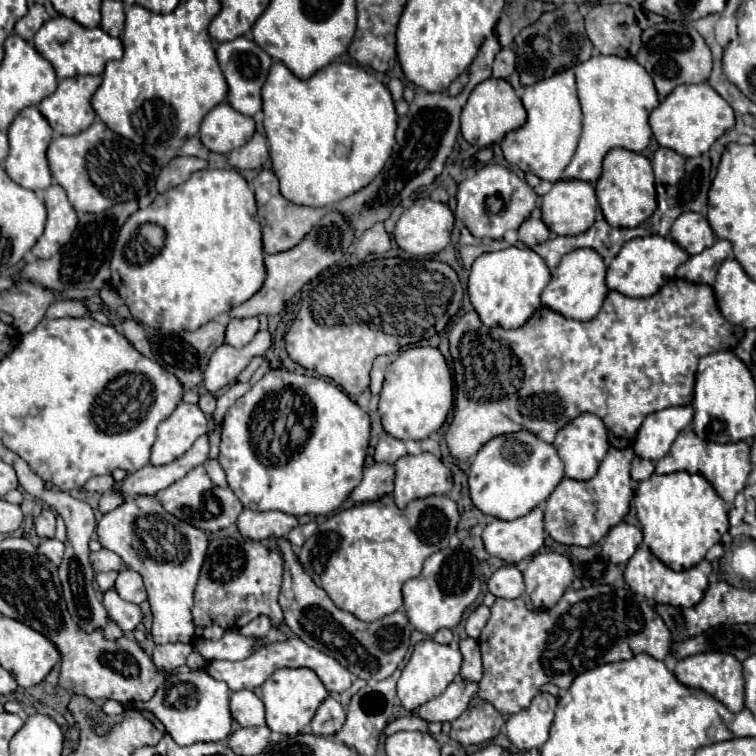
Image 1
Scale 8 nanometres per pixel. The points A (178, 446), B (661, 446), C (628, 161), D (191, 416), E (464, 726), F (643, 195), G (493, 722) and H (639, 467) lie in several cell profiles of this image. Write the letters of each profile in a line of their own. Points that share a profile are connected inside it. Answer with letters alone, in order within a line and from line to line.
A D
B
C F
E G
H

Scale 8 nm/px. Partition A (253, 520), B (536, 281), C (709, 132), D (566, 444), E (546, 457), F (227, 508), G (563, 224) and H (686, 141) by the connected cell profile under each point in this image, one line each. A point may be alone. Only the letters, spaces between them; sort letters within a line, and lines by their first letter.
A
B
C H
D
E
F
G

